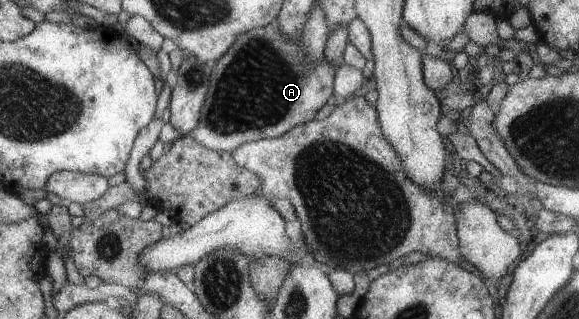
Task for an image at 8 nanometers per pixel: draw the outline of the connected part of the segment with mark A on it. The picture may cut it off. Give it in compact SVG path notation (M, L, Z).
M276 19L266 26L242 33L229 46L229 49L212 64L209 85L200 109L198 124L187 136L206 148L232 152L238 145L265 138L276 138L297 124L313 120L313 116L325 105L332 94L334 64L328 64L324 58L313 70L308 69L308 60L304 57L299 40L286 38L276 28Z

